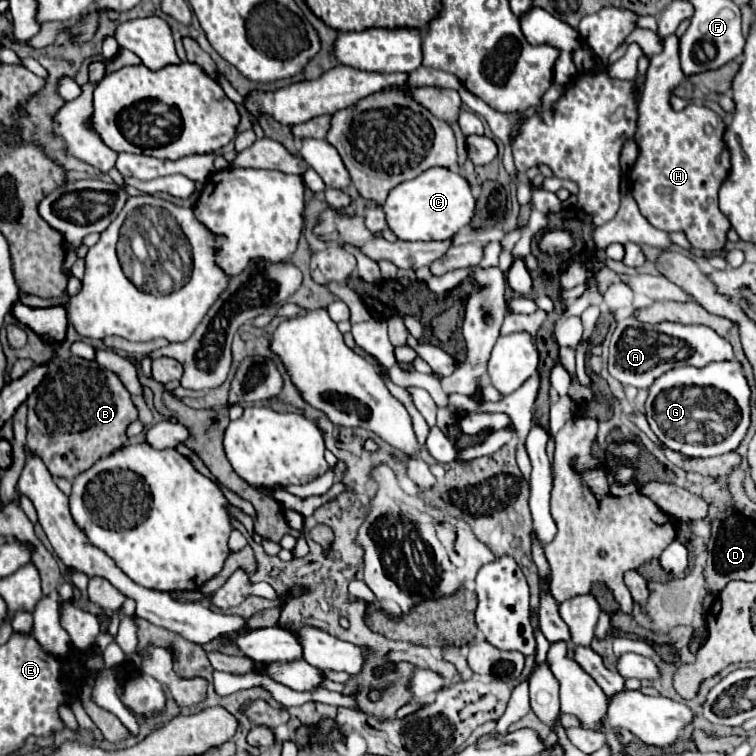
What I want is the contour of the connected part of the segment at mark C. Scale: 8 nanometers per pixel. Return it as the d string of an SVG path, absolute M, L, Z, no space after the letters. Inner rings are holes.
M431 168L413 180L401 182L387 196L383 210L387 214L387 224L401 240L443 240L455 236L463 226L467 226L475 212L475 198L471 194L469 182L449 168Z

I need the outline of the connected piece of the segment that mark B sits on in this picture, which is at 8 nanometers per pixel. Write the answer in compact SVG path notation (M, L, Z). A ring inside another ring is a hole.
M69 356L67 360L49 366L41 384L27 398L27 408L27 448L45 462L53 476L61 476L67 480L75 480L99 458L119 450L127 442L127 426L139 420L139 412L121 378L105 366L99 366L97 360L85 360L79 356Z

